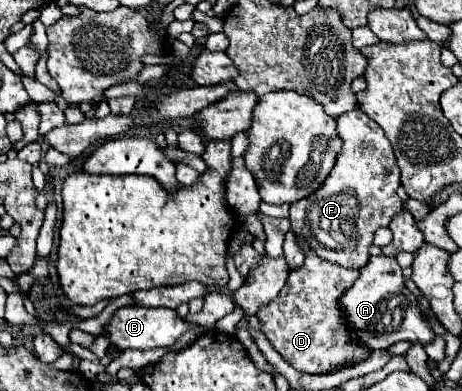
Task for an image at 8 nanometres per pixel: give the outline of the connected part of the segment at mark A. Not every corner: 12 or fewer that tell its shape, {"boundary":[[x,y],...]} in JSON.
{"boundary":[[371,256],[339,296],[351,338],[369,350],[427,344],[433,328],[401,266]]}

